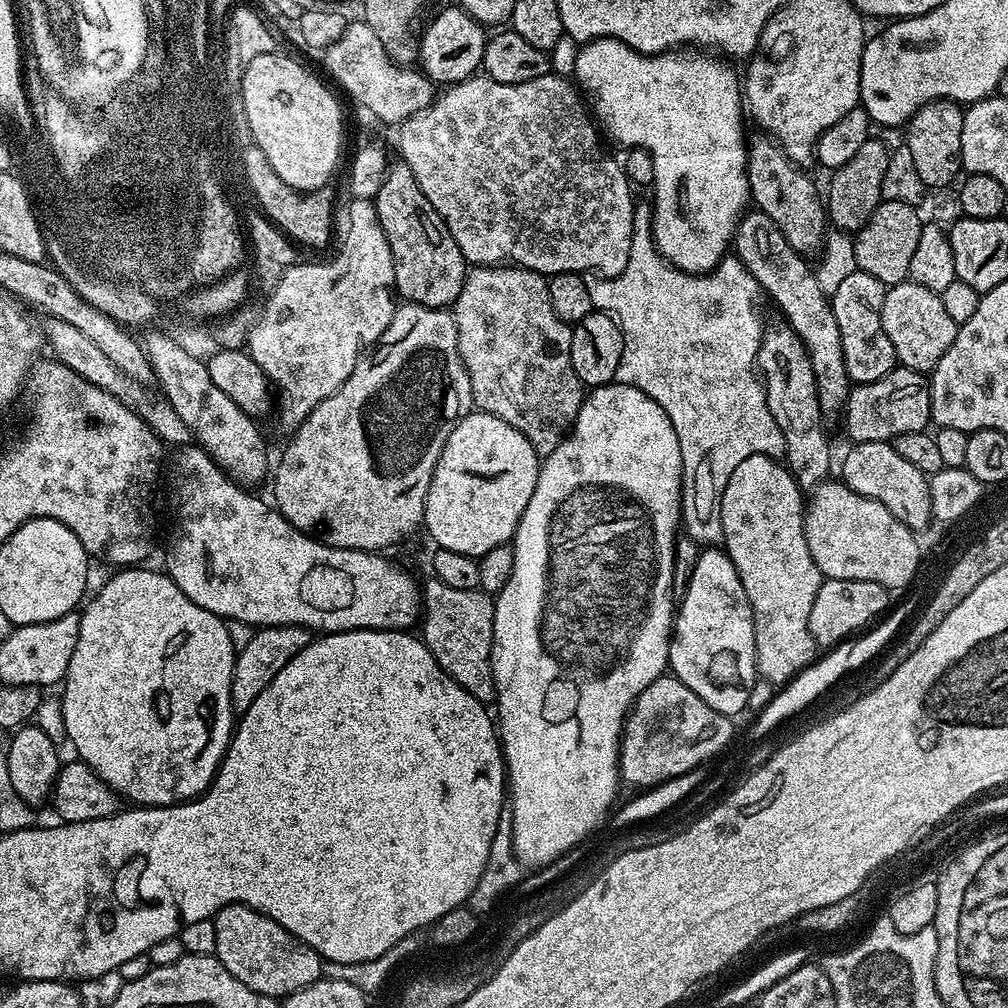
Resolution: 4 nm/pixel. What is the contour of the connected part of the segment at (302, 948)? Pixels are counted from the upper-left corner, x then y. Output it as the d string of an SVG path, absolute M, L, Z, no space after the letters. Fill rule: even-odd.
M227 904L218 910L214 931L218 941L216 959L238 978L238 982L246 982L246 986L258 994L283 998L321 979L325 965L322 957L278 922L250 906Z

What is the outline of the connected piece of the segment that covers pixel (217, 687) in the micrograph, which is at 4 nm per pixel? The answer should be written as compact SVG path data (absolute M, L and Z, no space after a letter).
M128 566L117 576L112 576L100 588L100 593L89 599L79 613L80 626L78 628L78 642L74 646L74 654L70 654L70 666L66 670L62 681L64 701L60 704L60 712L64 715L64 732L68 735L67 743L77 754L79 763L90 766L102 782L106 782L116 792L117 797L124 796L136 806L151 806L162 808L169 804L183 804L185 800L195 800L207 792L220 763L232 741L234 731L234 713L230 698L230 682L234 674L234 662L237 651L231 644L230 634L227 633L225 621L210 614L210 610L202 610L163 571L151 572L148 566Z

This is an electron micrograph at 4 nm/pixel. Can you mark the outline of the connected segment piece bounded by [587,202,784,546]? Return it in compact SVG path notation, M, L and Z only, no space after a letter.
M643 202L636 206L626 270L607 278L592 274L587 281L593 309L615 316L624 335L624 357L618 362L615 383L634 386L658 402L658 406L666 410L674 434L678 434L684 471L680 491L683 531L699 546L723 545L720 503L730 474L754 454L773 458L784 454L782 430L778 430L778 422L774 422L774 414L770 414L756 366L758 346L766 327L765 321L760 321L762 289L759 282L735 254L725 255L712 271L703 274L675 268L652 240L652 209Z

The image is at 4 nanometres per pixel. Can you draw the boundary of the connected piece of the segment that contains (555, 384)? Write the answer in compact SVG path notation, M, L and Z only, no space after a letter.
M476 266L464 277L462 294L454 305L458 326L458 350L470 374L472 403L479 411L489 412L502 422L510 422L532 443L536 453L549 456L572 430L586 395L586 386L574 374L570 362L569 324L562 322L550 306L547 279L539 272L519 266Z

